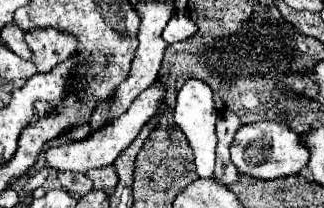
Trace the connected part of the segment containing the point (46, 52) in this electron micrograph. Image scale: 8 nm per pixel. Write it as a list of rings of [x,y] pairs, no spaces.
[[[55,29],[25,33],[25,43],[33,53],[31,61],[39,73],[49,73],[55,65],[69,59],[77,49],[75,37],[69,37],[67,33],[59,33]]]

